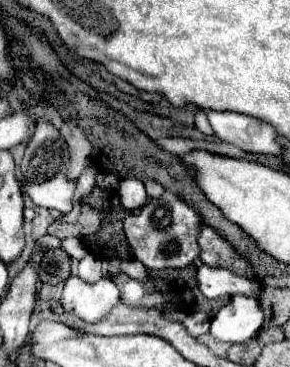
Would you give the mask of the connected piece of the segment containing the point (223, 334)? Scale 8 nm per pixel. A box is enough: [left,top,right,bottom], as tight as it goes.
[210,295,264,343]

